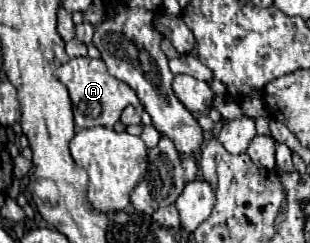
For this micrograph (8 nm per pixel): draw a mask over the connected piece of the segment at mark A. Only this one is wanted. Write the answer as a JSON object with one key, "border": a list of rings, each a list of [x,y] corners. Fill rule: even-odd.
{"border":[[[74,57],[68,63],[60,65],[56,69],[56,77],[60,79],[60,83],[66,85],[70,99],[72,99],[72,107],[74,107],[74,121],[76,127],[84,129],[84,127],[112,127],[122,111],[126,109],[126,105],[134,105],[136,111],[140,111],[142,117],[142,125],[152,125],[152,117],[144,111],[138,95],[124,83],[118,81],[116,77],[112,77],[106,71],[106,65],[102,59],[90,59],[90,57]]]}

